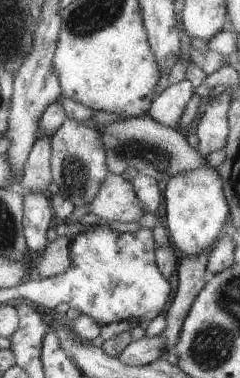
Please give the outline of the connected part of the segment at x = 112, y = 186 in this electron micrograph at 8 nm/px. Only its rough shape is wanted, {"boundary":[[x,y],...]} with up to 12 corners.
{"boundary":[[109,173],[88,212],[138,222],[145,211],[131,179]]}

